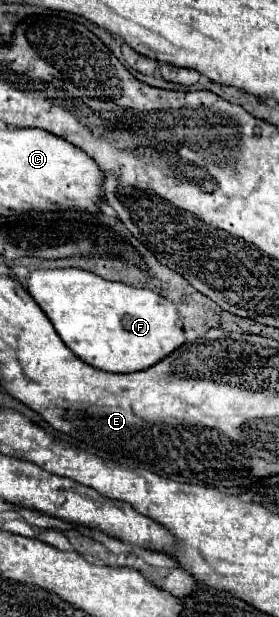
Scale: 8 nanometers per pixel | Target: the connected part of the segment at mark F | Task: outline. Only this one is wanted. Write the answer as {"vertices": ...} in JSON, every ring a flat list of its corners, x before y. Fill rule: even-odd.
{"vertices":[[62,268,62,270,34,270,30,278,26,280,26,288,30,296,38,302,38,306,46,312,50,322,54,324,56,332,64,340,64,344,84,362,88,362,94,368,100,368,104,372,140,372,150,368,152,364,160,362,168,354,172,354,176,348,180,348,186,342,184,330,180,326,180,314,176,306,152,292,142,288,132,288,120,282,108,282,96,274,88,274,84,270,76,268]]}

